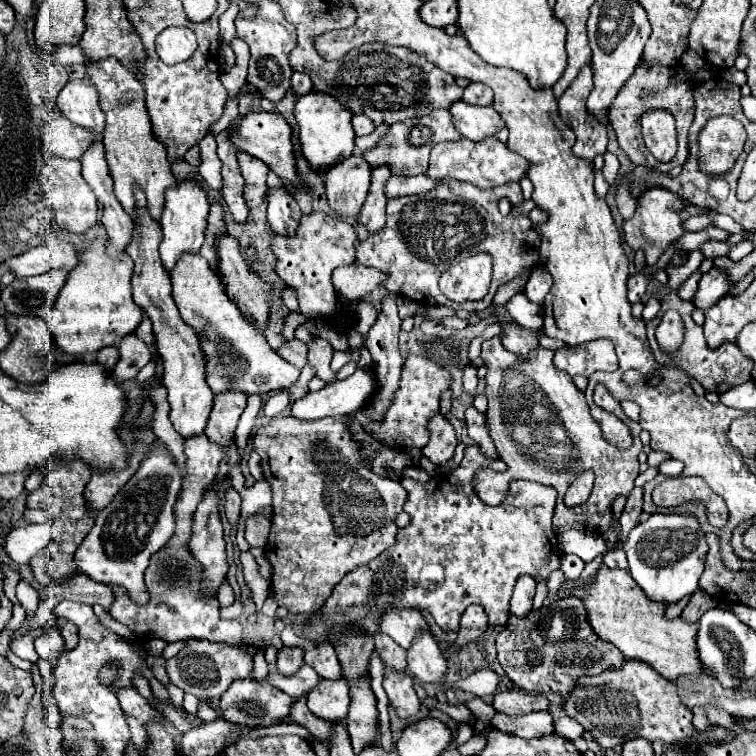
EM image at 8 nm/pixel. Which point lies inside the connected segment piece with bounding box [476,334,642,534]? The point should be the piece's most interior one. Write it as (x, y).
(569, 441)

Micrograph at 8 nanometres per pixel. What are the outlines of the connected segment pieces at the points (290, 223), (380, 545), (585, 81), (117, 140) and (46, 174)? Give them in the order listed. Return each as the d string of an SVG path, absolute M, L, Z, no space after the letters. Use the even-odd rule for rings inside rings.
M276 186L268 192L268 222L274 232L296 232L300 216L298 202L284 186Z
M292 416L274 418L256 430L252 450L260 454L262 472L274 496L272 530L264 548L272 564L274 598L278 606L286 606L294 614L318 612L346 572L368 564L368 560L394 544L398 530L394 518L402 512L406 500L404 490L398 482L374 474L370 460L360 452L360 442L352 438L348 416L320 420L298 420ZM294 572L300 572L300 582L292 582Z
M590 64L580 70L576 80L566 88L562 98L558 100L560 116L576 134L574 152L586 160L594 160L596 154L606 152L608 136L606 126L594 118L586 108L586 98L592 92L592 68Z
M102 58L96 62L88 62L86 64L86 72L90 82L96 86L98 96L100 96L100 108L106 114L106 128L104 128L104 146L106 146L106 162L110 166L110 174L114 178L114 192L116 198L120 200L120 204L124 204L124 210L134 216L136 212L136 200L134 200L134 186L140 186L146 196L148 196L148 212L154 216L154 220L160 220L162 208L164 208L164 192L168 186L176 184L176 178L170 170L170 162L166 158L166 148L164 144L156 142L156 138L152 136L152 124L148 120L148 112L144 108L144 86L140 84L140 80L136 78L136 74L128 68L124 68L116 58Z
M50 158L48 164L42 168L40 186L44 190L44 200L52 208L54 218L60 228L66 228L68 232L82 234L98 220L98 200L92 192L92 188L86 184L86 180L80 174L80 162L78 160L64 160L64 158Z

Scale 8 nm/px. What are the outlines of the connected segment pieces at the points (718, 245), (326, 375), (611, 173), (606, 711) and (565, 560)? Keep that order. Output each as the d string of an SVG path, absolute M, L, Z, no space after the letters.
M710 240L710 242L704 242L700 246L700 250L704 252L706 258L718 258L718 256L726 256L728 250L730 250L730 246L726 242L714 242L714 240Z
M314 338L308 344L308 362L310 362L310 366L316 368L316 376L320 380L324 380L326 384L330 384L330 382L336 380L336 372L332 372L332 368L330 368L332 352L334 350L332 350L330 342L326 342L322 338Z
M606 152L606 156L604 156L604 168L602 168L602 172L604 172L604 178L608 180L608 184L614 184L614 180L618 178L618 158L616 158L614 154Z
M626 658L620 668L608 668L596 676L580 676L572 692L564 696L564 710L606 750L632 738L646 738L650 742L660 738L672 744L696 736L692 712L680 702L676 684L664 680L650 664L640 660Z
M561 554L560 570L564 571L569 579L578 580L584 570L585 563L574 554Z

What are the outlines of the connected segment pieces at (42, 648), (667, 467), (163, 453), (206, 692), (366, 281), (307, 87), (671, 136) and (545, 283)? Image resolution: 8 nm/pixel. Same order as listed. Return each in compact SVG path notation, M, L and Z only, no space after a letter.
M52 630L37 637L34 641L35 650L41 659L49 660L58 658L60 654L66 652L66 642L60 636L60 632Z
M671 458L658 466L660 473L668 476L678 476L682 473L684 465L679 460Z
M158 442L150 456L140 464L138 472L120 488L112 502L98 512L92 530L82 540L74 560L82 574L102 584L120 584L138 604L148 602L144 588L144 570L150 556L160 550L174 530L174 504L180 492L182 476L168 448Z
M192 638L174 658L166 660L166 672L170 682L182 688L184 692L192 692L198 700L214 700L224 694L224 690L232 684L232 680L250 676L252 658L254 650L242 652L240 648L232 648L228 644Z
M350 264L350 266L342 266L334 270L334 286L338 294L350 302L364 298L384 280L386 280L384 272L362 266L362 264Z
M294 72L292 74L292 90L296 92L296 96L302 96L302 94L308 94L312 92L312 80L308 74L302 74L302 72Z
M648 110L642 118L642 134L648 152L660 160L670 162L676 154L676 122L668 110Z
M538 268L538 270L534 270L534 272L530 274L530 280L528 280L526 288L524 288L524 294L526 294L526 298L528 298L530 302L542 306L546 294L550 292L550 286L552 286L552 276L548 276L546 270L540 270L540 268Z

